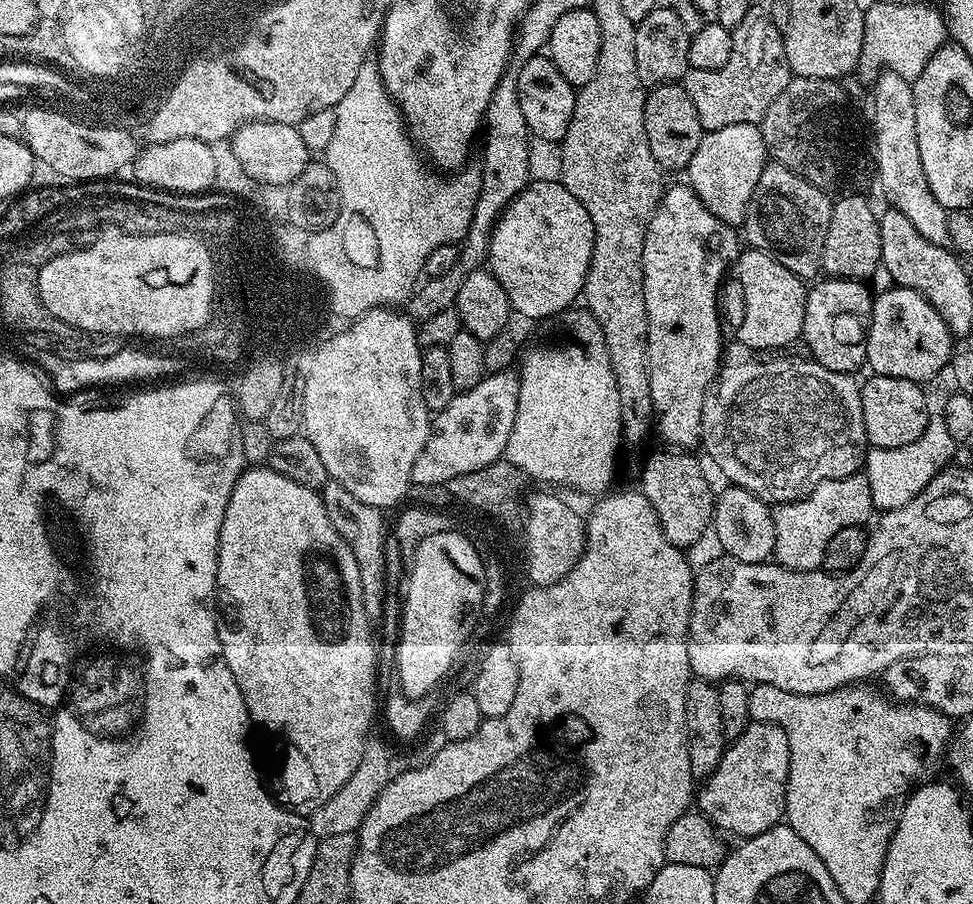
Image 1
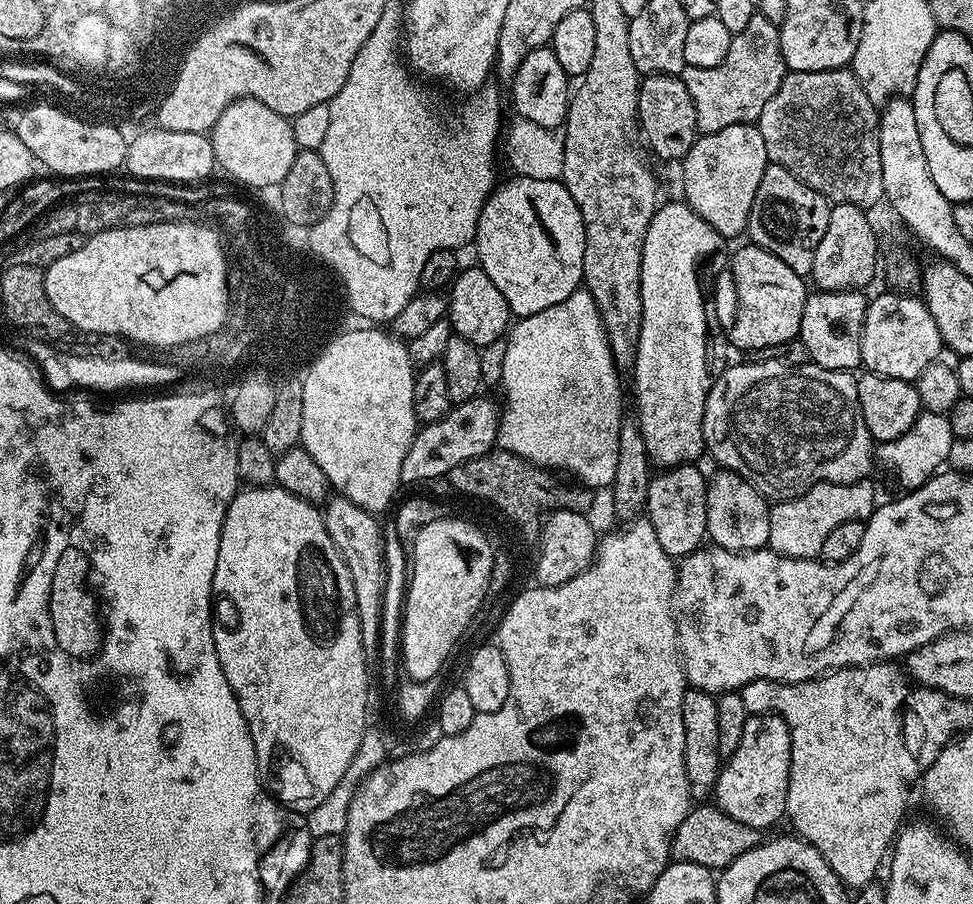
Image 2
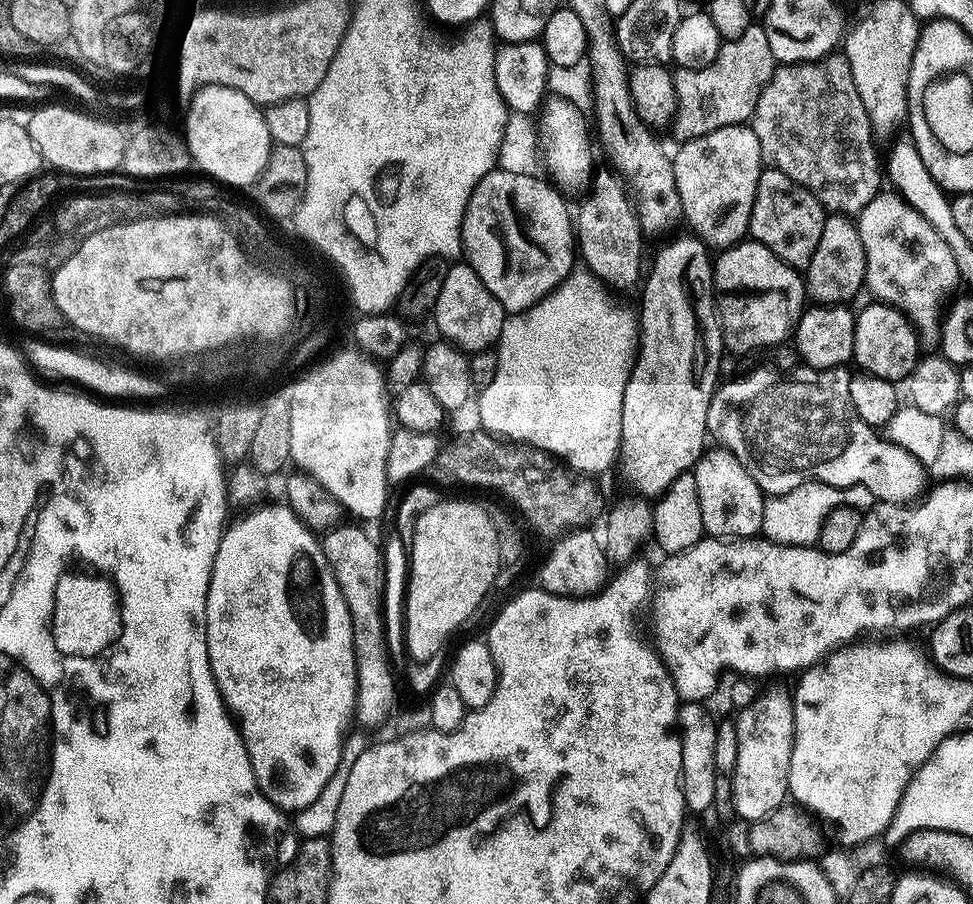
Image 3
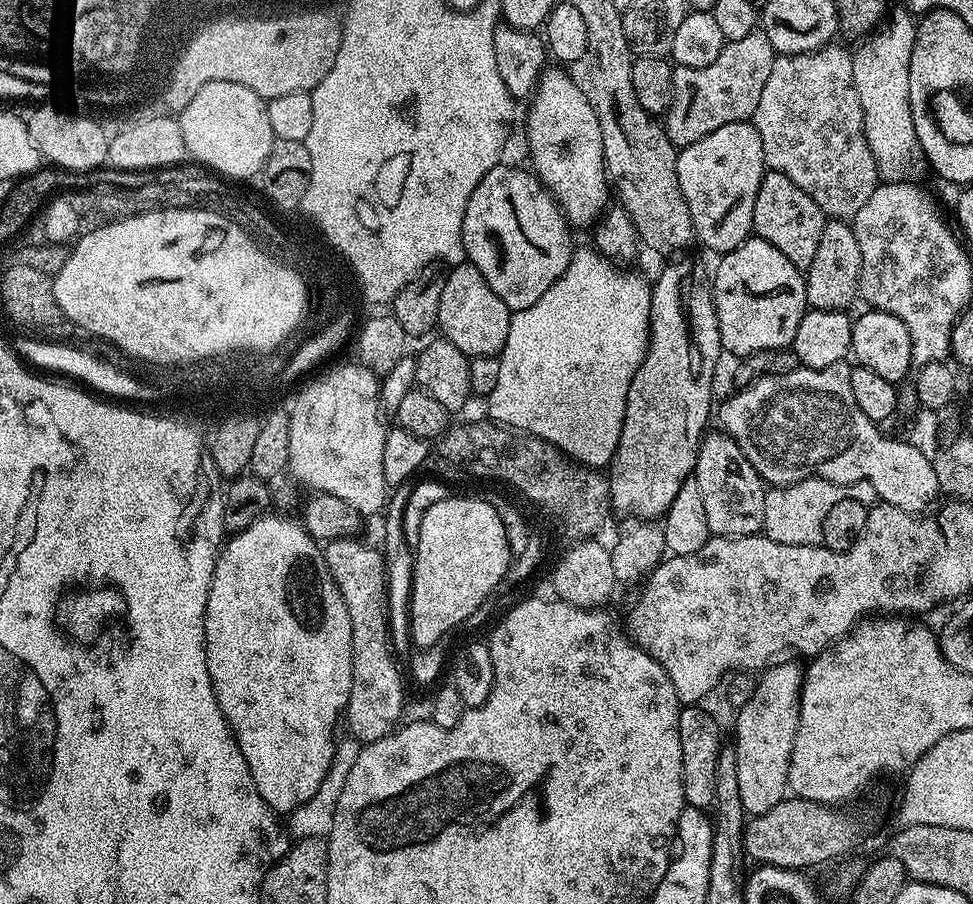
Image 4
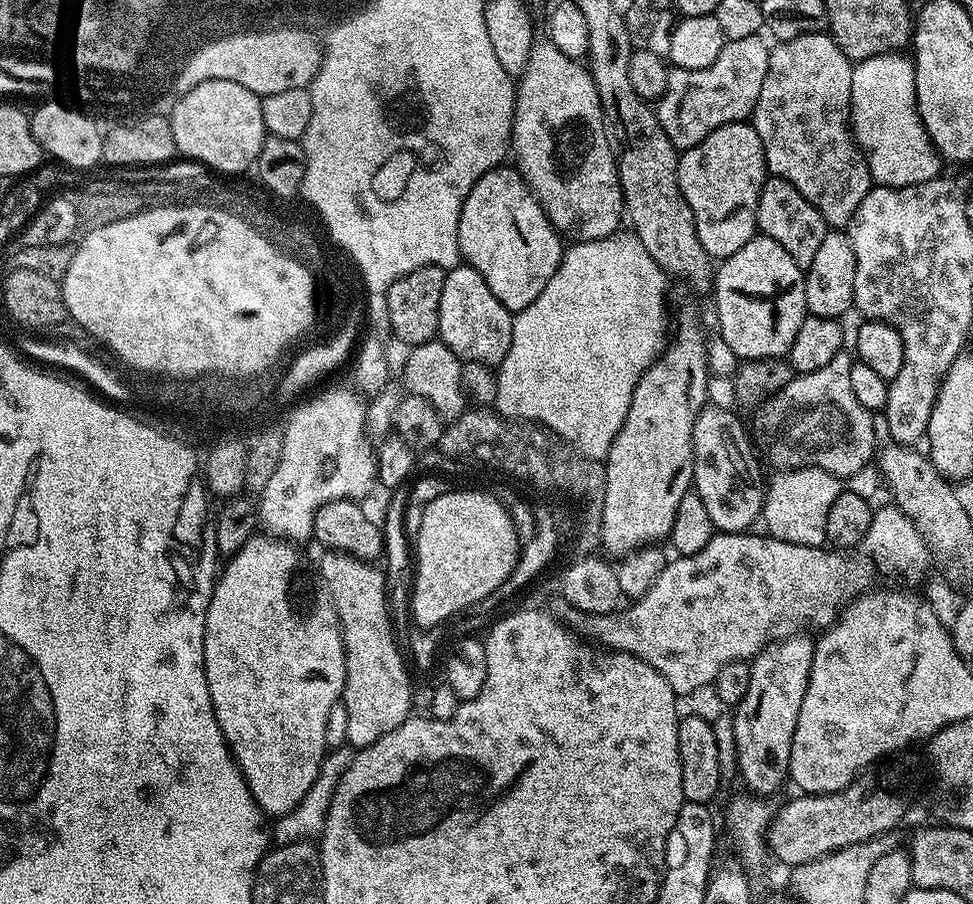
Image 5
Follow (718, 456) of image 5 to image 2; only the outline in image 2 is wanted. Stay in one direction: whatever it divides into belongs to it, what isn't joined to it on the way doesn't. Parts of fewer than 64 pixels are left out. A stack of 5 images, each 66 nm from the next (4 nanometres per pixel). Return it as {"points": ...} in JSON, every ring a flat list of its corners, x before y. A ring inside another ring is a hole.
{"points":[[720,470,716,477,708,480,708,497,706,498,707,539,715,547,725,548,731,552,756,552,765,547,770,538,770,504,763,491,739,472]]}

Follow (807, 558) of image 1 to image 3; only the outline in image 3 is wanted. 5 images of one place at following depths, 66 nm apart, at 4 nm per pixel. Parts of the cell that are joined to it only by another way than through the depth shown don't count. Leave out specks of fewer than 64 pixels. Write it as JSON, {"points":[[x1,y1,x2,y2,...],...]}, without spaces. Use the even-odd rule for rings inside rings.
{"points":[[807,480,802,486,781,496,768,496,764,501,762,532,775,544,785,544,791,548,806,548,817,543,822,534,823,524,832,511,839,508,867,510,877,503,876,496,861,484,849,488,839,488,823,484,817,480]]}

